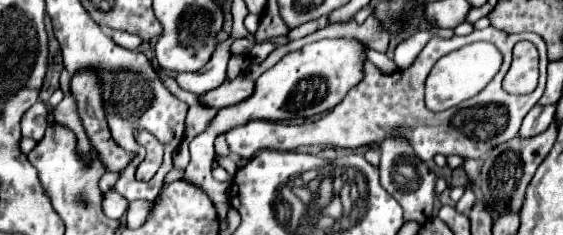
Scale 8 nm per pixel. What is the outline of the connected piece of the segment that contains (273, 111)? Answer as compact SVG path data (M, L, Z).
M332 38L332 40L318 40L312 44L306 44L302 50L290 52L286 54L276 66L272 66L270 70L266 70L258 80L256 80L256 88L252 92L252 96L248 100L242 100L236 106L226 106L222 110L218 110L216 118L208 124L208 128L198 134L192 142L190 142L190 164L184 170L184 180L188 180L190 184L196 184L198 188L204 188L204 192L208 192L215 208L218 204L226 204L228 202L228 210L231 206L229 202L230 182L216 182L212 176L212 168L216 164L216 152L214 152L214 140L220 134L226 134L228 130L242 126L250 120L270 120L270 122L278 122L278 120L290 120L290 118L308 118L308 116L316 116L322 112L332 110L336 104L340 104L340 100L344 98L344 94L356 86L362 80L362 60L364 60L364 52L362 52L362 42L356 38Z

